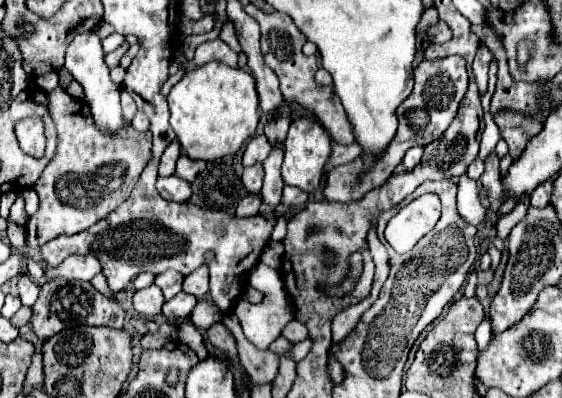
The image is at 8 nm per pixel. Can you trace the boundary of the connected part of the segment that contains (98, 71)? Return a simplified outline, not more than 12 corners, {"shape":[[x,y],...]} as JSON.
{"shape":[[80,33],[64,67],[102,131],[126,121],[96,33]]}

